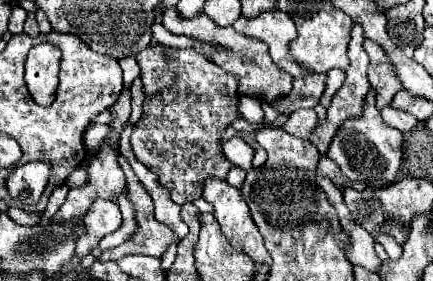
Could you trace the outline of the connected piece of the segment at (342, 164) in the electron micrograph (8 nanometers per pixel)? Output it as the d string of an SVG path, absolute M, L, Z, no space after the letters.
M369 90L361 118L351 118L333 138L327 158L331 158L351 182L365 182L369 188L383 188L397 180L397 172L403 162L403 134L389 128L381 120L381 112L375 106L375 92Z

